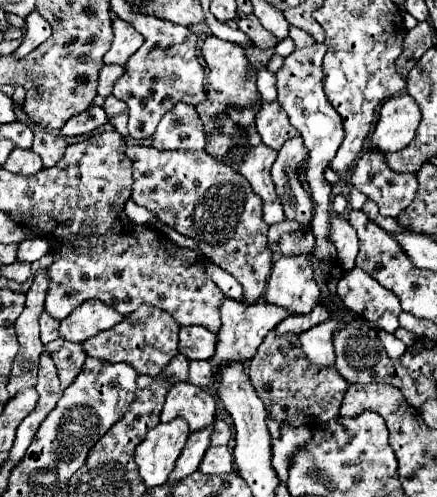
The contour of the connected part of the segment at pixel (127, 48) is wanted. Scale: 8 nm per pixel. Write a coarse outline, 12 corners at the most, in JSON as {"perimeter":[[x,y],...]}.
{"perimeter":[[113,16],[113,44],[105,64],[121,64],[141,48],[143,36]]}

